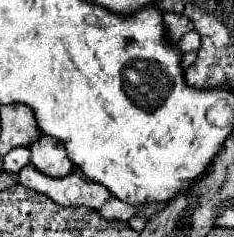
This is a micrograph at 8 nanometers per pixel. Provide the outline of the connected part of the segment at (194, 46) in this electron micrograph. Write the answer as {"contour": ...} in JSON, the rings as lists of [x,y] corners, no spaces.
{"contour":[[[190,31],[182,37],[182,41],[178,43],[178,49],[182,53],[190,53],[190,51],[198,51],[200,49],[200,35],[196,31]]]}

